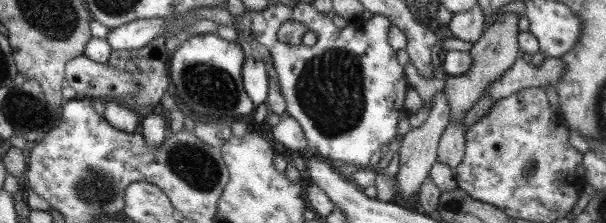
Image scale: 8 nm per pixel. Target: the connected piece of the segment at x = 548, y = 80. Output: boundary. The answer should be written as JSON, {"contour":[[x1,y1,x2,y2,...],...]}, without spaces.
{"contour":[[520,56,501,77,490,84,484,95,490,95,497,101,508,95,530,87,545,89,546,86,558,86,565,71,562,59,547,57,540,66,528,63]]}

